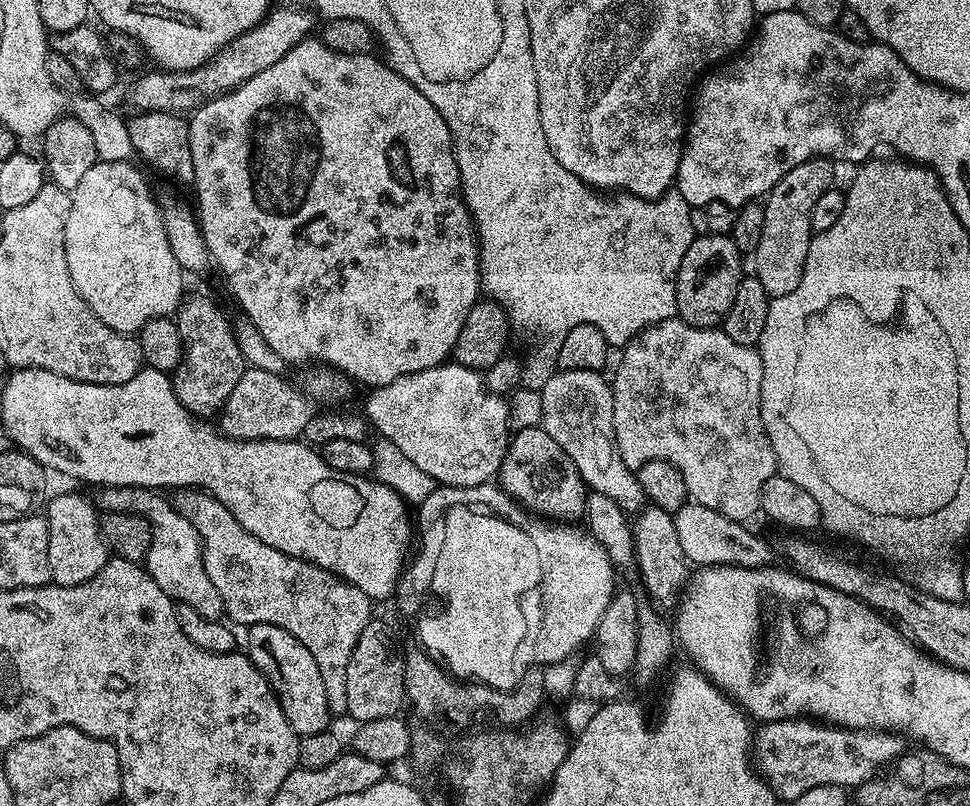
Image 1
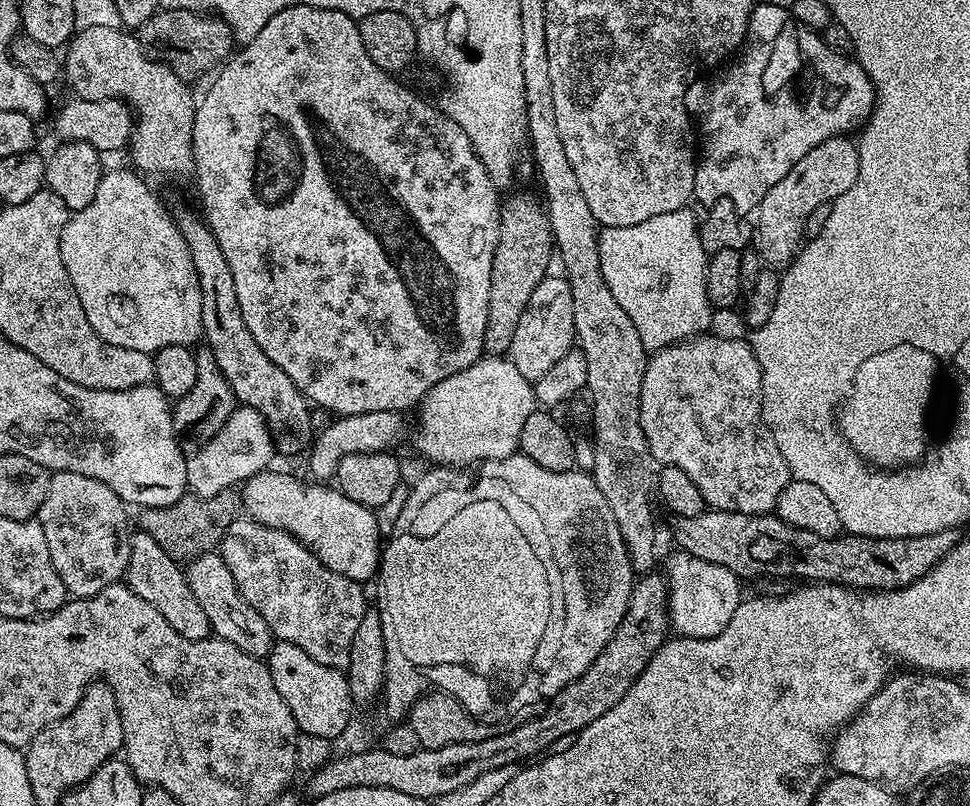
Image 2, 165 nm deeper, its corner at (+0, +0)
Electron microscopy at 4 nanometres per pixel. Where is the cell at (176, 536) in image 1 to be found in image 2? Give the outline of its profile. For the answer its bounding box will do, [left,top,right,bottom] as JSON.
[186,550,274,657]

